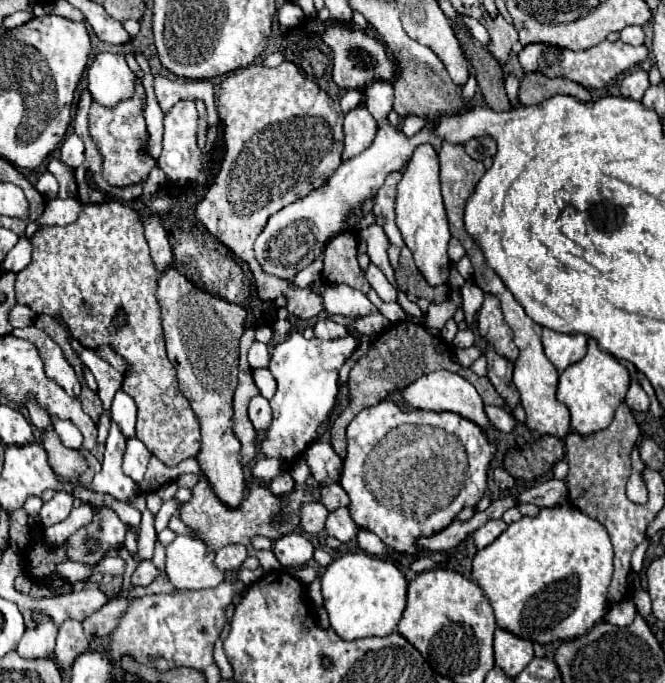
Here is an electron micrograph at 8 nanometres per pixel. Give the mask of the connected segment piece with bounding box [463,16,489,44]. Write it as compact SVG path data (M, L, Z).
M463 16L463 20L467 22L467 26L469 26L469 30L471 30L471 36L473 36L475 40L479 40L481 44L487 44L487 42L489 42L489 36L487 36L487 30L483 28L483 24L479 24L475 18L469 18L469 16Z

